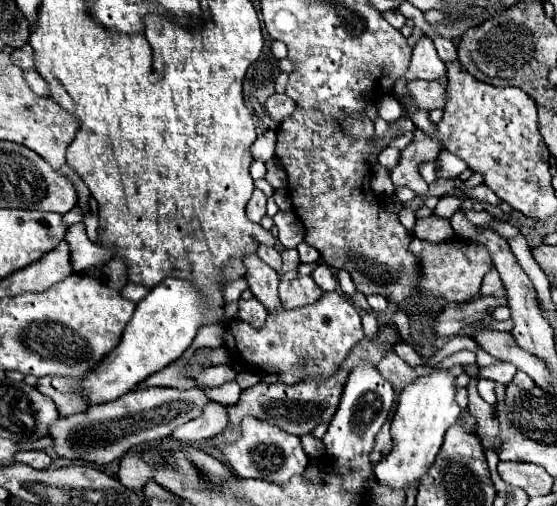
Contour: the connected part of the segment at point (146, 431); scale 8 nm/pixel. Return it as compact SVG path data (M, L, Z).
M150 387L136 389L122 395L116 401L94 405L84 413L58 417L56 423L48 429L48 435L54 439L54 451L58 457L78 459L84 463L108 465L122 457L126 451L142 445L144 441L156 441L170 437L176 427L182 423L200 417L204 405L210 399L200 389L170 389L170 387Z

